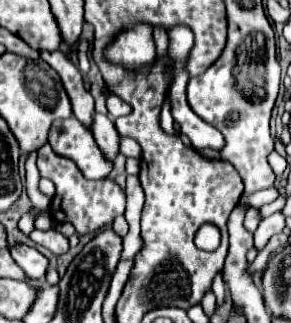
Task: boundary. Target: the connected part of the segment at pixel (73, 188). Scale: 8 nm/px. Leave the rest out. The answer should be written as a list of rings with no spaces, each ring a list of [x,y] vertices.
[[[49,144],[39,148],[39,172],[43,178],[49,178],[57,188],[55,200],[51,200],[49,208],[51,218],[55,222],[71,222],[77,234],[97,232],[125,212],[125,192],[113,180],[85,180],[79,168],[71,160],[55,154]]]

